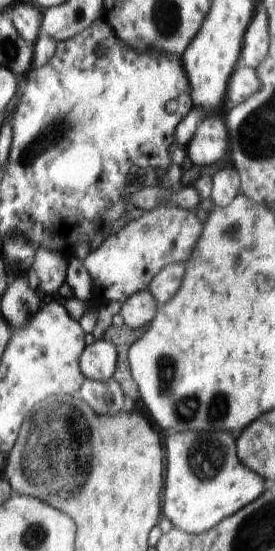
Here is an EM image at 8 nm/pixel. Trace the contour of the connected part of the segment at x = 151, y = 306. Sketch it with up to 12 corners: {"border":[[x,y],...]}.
{"border":[[148,291],[127,298],[119,311],[125,325],[149,325],[157,301]]}

